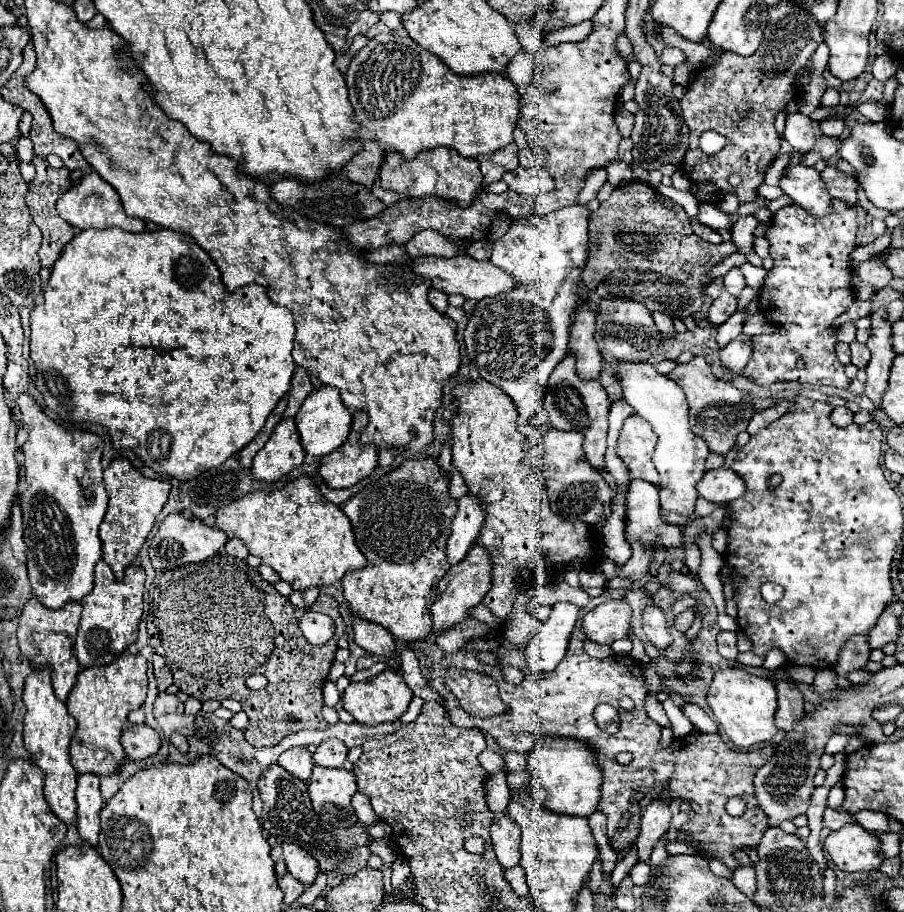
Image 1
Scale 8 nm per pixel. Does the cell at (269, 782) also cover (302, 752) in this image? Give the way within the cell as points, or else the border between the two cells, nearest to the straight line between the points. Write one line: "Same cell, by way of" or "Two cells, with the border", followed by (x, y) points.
Two cells, with the border (278, 762), (284, 769), (286, 769), (286, 771), (289, 771), (292, 775), (295, 775), (296, 777), (298, 777), (298, 779), (307, 782)

